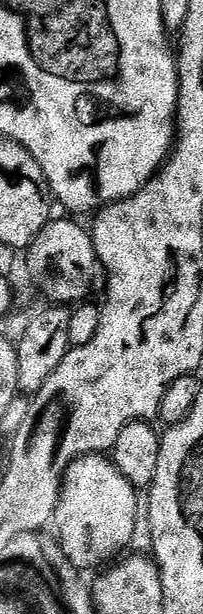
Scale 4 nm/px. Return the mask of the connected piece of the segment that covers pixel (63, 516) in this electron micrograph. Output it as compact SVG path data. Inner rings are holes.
M105 454L85 455L72 461L62 477L62 492L58 495L53 522L58 523L56 539L63 553L77 568L101 568L133 541L138 527L138 495Z

